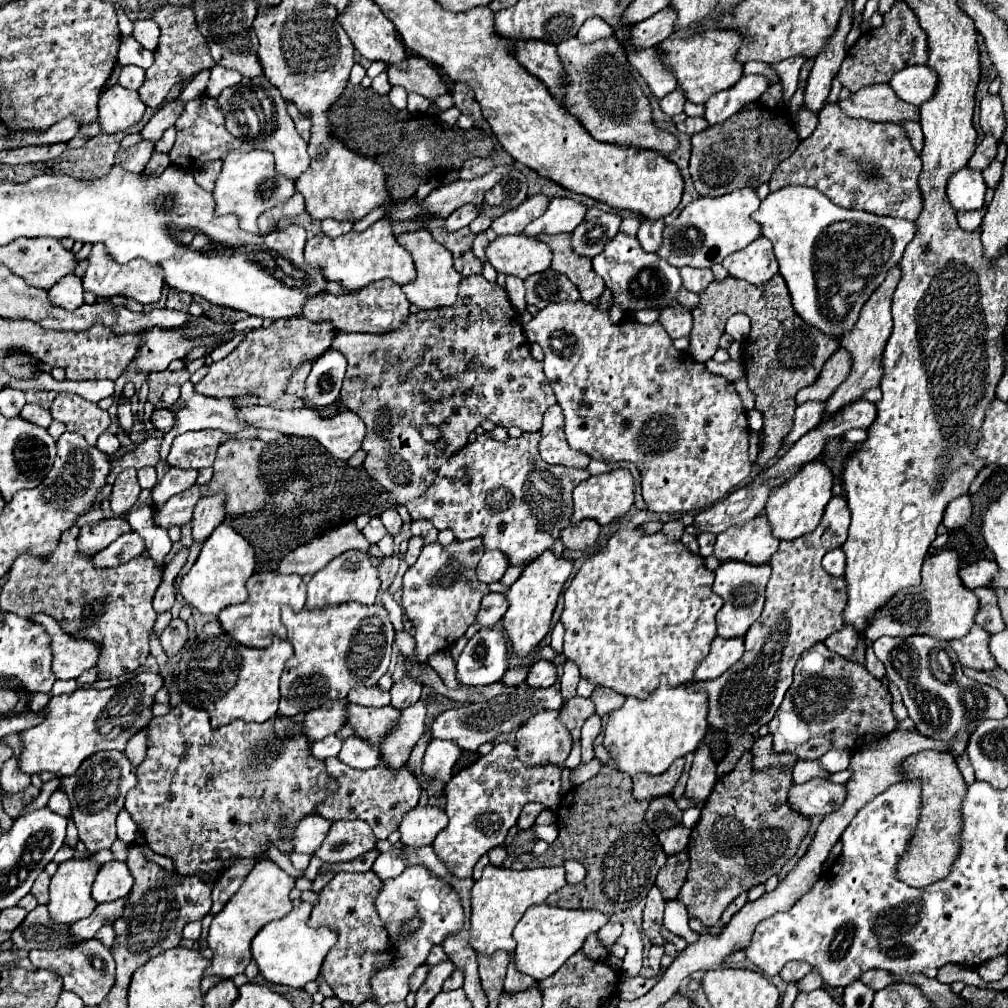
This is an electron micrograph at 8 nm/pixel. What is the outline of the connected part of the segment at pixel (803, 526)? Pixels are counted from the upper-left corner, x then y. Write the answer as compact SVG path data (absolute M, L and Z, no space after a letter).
M810 461L804 469L792 477L786 485L778 487L768 503L766 503L766 517L772 525L774 537L778 539L798 539L802 535L812 533L824 515L828 501L832 499L832 473L822 461Z

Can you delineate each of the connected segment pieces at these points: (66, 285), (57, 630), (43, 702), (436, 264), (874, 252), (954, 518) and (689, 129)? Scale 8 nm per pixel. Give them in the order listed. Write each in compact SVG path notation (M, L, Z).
M66 275L48 291L48 301L52 301L52 305L56 307L74 311L84 303L82 293L82 279L76 275Z
M36 615L32 621L44 625L46 633L52 639L52 651L54 651L52 669L58 679L76 679L90 667L96 667L100 655L100 643L70 637L68 633L64 633L58 621L48 615Z
M49 693L31 694L29 700L29 709L36 712L42 710L48 704L50 698L51 696Z
M418 229L414 233L402 233L398 237L398 241L412 253L414 265L416 265L416 279L402 287L408 301L412 305L416 305L418 309L436 309L436 307L454 305L456 295L458 295L458 283L462 277L452 267L452 253L448 253L448 249L444 245L436 243L428 229Z
M788 185L786 189L772 191L752 217L762 227L762 235L768 237L774 245L774 251L780 263L780 275L784 277L788 285L796 313L806 323L838 339L854 327L862 305L886 279L888 269L898 265L906 245L916 235L916 225L912 221L894 219L894 217L878 217L866 211L844 209L844 207L834 205L818 189L796 187L796 185Z
M962 495L958 499L954 499L946 513L944 513L944 525L946 529L958 529L958 527L964 527L972 517L972 503L970 503L970 497L968 495Z
M688 117L684 123L678 125L678 131L682 133L688 133L688 135L694 135L694 133L700 133L708 127L708 121L704 117Z

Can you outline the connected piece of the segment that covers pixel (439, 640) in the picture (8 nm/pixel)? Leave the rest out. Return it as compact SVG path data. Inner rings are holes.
M482 537L468 541L454 541L442 547L438 541L424 545L418 561L404 575L402 607L406 617L414 623L414 639L418 655L448 649L460 639L466 629L476 621L480 601L490 593L488 585L478 581L476 565L484 553Z

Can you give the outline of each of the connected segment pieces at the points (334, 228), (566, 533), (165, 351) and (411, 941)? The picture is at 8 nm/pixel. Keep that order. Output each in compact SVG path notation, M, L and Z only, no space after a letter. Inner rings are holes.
M324 219L322 221L322 233L326 233L328 237L340 237L348 231L352 231L354 221L332 221L332 219Z
M592 519L572 523L572 525L562 529L560 537L562 537L566 549L580 549L582 551L598 539L598 523L592 521Z
M206 315L200 317L192 317L192 321L188 321L188 325L184 325L184 329L160 329L160 327L152 327L148 331L144 331L142 335L142 343L138 347L138 355L134 359L138 371L164 371L168 369L168 365L174 359L184 359L194 347L206 347L208 353L212 349L216 349L216 341L222 339L222 335L226 335L226 323L216 323L212 319L208 319Z
M410 865L402 875L384 881L374 901L374 907L384 921L390 947L396 953L392 965L376 971L370 979L372 999L378 1005L386 1005L406 999L410 991L408 977L414 973L416 967L426 963L434 945L442 945L442 941L462 929L464 911L456 889L424 865Z

